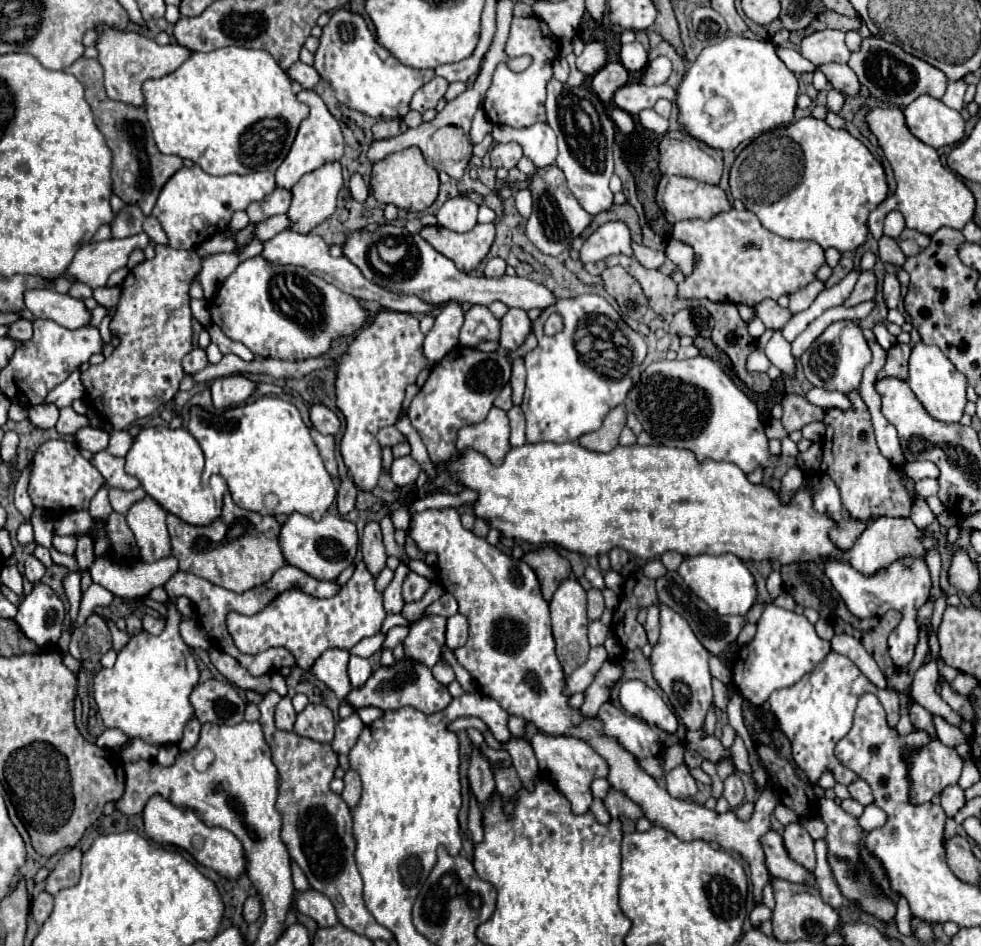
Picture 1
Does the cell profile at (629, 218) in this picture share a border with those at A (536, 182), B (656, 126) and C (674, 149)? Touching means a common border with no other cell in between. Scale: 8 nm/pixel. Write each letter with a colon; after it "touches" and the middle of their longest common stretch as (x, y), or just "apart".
A: touches (586, 227)
B: apart
C: apart

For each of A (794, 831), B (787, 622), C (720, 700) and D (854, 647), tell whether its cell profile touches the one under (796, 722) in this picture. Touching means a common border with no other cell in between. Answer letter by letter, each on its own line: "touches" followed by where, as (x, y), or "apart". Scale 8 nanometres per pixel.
A: apart
B: touches (800, 679)
C: apart
D: touches (858, 668)

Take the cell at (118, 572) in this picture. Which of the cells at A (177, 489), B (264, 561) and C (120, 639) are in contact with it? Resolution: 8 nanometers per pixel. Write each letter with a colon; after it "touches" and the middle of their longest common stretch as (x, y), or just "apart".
A: apart
B: touches (176, 560)
C: apart

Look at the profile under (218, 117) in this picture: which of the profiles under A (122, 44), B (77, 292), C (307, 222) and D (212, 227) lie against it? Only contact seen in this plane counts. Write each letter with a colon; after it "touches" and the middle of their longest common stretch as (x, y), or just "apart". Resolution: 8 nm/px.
A: touches (159, 77)
B: apart
C: apart
D: touches (232, 173)

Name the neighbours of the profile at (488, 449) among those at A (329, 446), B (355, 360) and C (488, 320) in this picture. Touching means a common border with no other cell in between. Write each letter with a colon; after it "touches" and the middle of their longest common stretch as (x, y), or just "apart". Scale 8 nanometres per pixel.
A: apart
B: apart
C: apart

